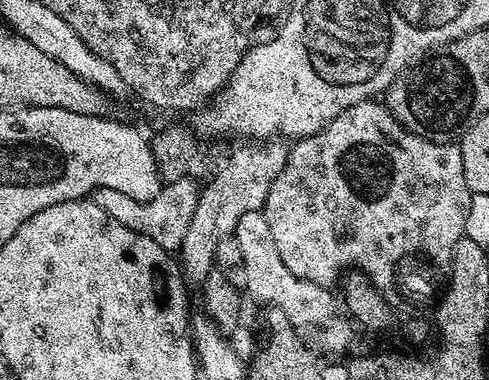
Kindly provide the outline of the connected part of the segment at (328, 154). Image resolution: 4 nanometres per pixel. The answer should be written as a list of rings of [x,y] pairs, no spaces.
[[[371,100],[368,102],[361,102],[356,104],[352,108],[348,108],[344,112],[340,112],[340,116],[336,116],[336,120],[332,120],[328,125],[326,125],[320,132],[316,132],[312,136],[307,138],[299,138],[289,147],[288,153],[286,155],[286,167],[284,172],[280,172],[280,176],[276,176],[276,180],[272,184],[272,192],[268,192],[268,200],[264,207],[264,213],[266,219],[268,220],[268,229],[272,232],[272,240],[276,243],[276,249],[280,251],[280,260],[284,260],[285,266],[288,268],[288,272],[292,272],[292,276],[300,276],[300,280],[312,280],[312,284],[320,284],[321,286],[330,288],[333,287],[333,282],[343,277],[351,268],[355,271],[366,274],[370,278],[370,283],[375,286],[378,290],[390,290],[390,266],[394,264],[388,264],[388,254],[390,254],[390,224],[392,224],[392,198],[440,198],[442,204],[446,206],[446,212],[448,212],[448,218],[454,218],[450,214],[450,208],[470,208],[470,199],[472,195],[468,184],[464,184],[464,160],[462,159],[462,148],[461,145],[455,144],[454,142],[433,142],[432,140],[424,140],[420,136],[416,136],[412,132],[405,130],[402,125],[395,120],[394,117],[390,115],[389,110],[386,109],[385,105],[381,101]]]

